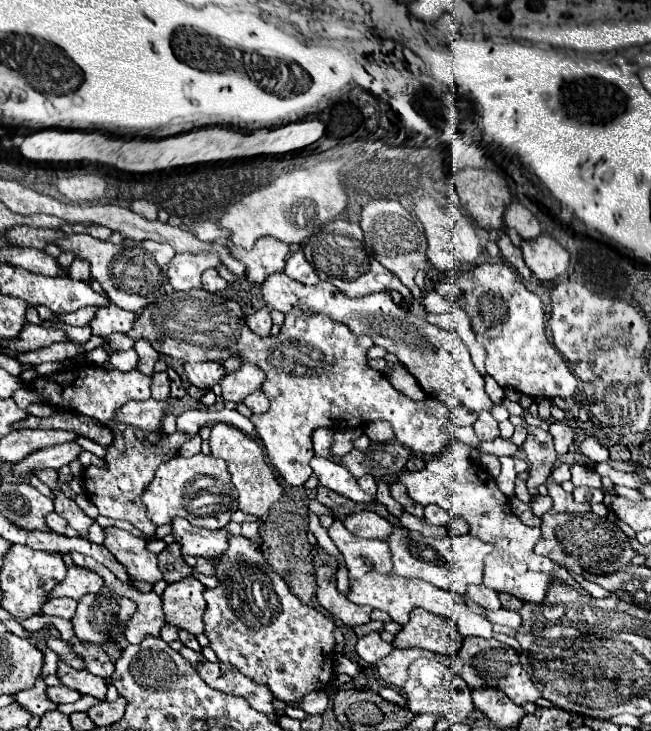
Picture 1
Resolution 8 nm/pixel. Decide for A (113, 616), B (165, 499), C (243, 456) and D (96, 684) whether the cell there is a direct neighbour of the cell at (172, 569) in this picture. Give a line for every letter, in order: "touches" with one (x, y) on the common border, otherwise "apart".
A: apart
B: apart
C: apart
D: apart

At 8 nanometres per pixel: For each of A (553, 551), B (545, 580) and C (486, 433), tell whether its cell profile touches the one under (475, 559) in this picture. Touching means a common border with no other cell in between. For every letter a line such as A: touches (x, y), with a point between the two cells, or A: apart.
A: apart
B: touches (486, 556)
C: apart

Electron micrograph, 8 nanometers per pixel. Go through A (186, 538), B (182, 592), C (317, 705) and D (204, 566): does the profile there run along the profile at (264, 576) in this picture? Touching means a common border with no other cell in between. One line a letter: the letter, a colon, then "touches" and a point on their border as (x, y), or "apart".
A: touches (227, 549)
B: touches (205, 610)
C: touches (309, 692)
D: touches (214, 566)

